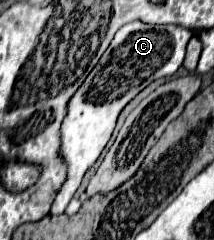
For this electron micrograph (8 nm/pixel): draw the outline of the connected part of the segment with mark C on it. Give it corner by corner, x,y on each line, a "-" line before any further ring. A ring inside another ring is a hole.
140,20
124,24
108,50
102,54
100,62
94,66
96,82
82,82
82,86
74,92
68,102
66,116
60,126
60,158
68,168
68,176
58,190
50,214
62,214
78,190
86,170
98,160
106,142
112,136
114,124
122,108
152,80
162,76
172,76
182,66
186,44
190,40
190,32
182,26
152,26

